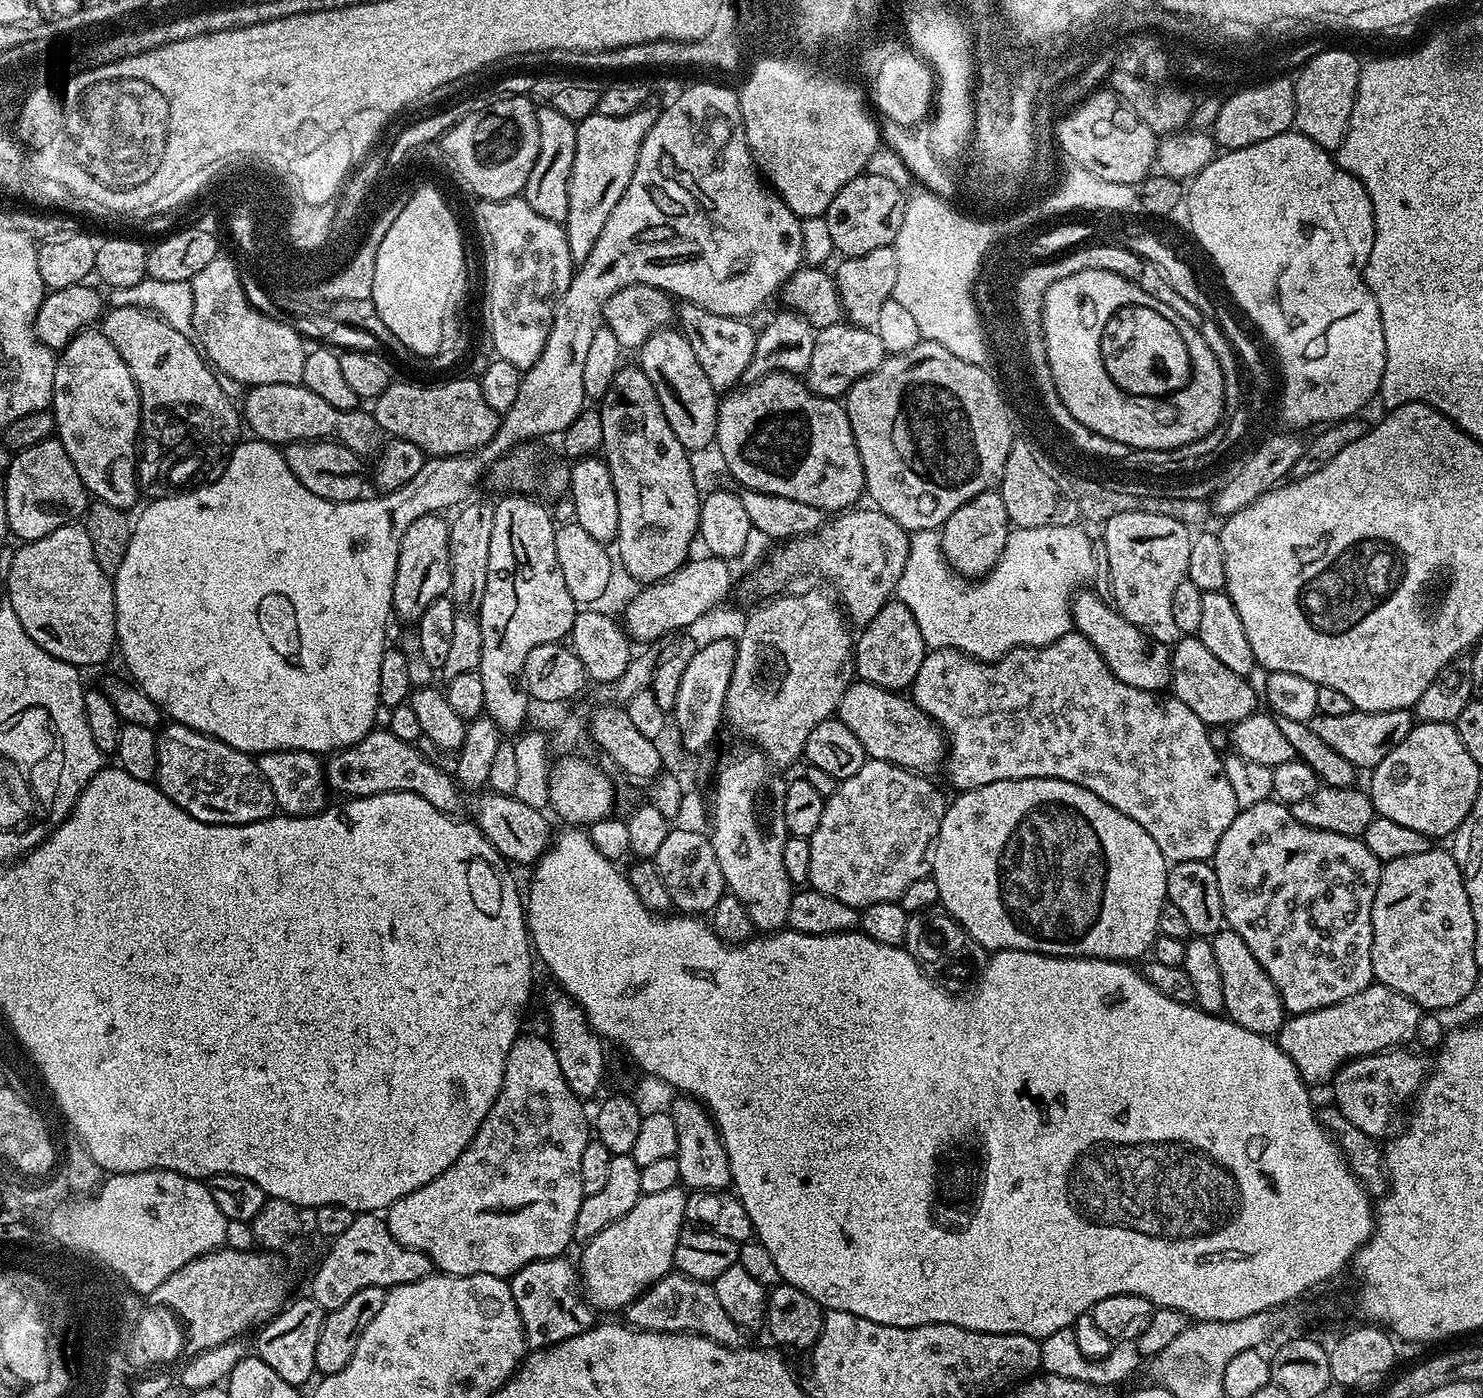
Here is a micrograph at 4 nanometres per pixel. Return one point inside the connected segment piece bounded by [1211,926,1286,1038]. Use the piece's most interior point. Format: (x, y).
(1250, 999)

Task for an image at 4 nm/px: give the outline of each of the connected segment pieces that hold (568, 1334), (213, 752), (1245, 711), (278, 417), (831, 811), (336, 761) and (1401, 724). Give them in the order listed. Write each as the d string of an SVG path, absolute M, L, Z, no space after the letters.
M564 1256L530 1262L510 1277L510 1283L514 1306L518 1306L518 1318L522 1320L524 1343L529 1349L566 1342L566 1338L574 1338L597 1323L597 1313L582 1295L577 1265Z
M168 722L159 729L158 770L155 785L198 822L207 824L249 824L277 815L274 790L262 778L256 760L247 752L234 750L213 736L185 724Z
M1188 634L1177 640L1171 645L1170 659L1172 662L1171 695L1177 700L1186 702L1186 706L1190 706L1190 710L1194 710L1194 714L1198 714L1198 718L1202 718L1204 724L1231 726L1242 722L1242 718L1251 716L1257 711L1258 692L1257 689L1256 692L1252 689L1253 681L1234 674L1234 670L1222 666L1222 662L1218 662L1218 658L1214 658L1214 654L1210 654L1210 650L1202 646L1199 635Z
M258 384L247 389L244 396L242 420L248 423L253 437L267 444L287 446L295 440L335 440L345 444L362 458L375 457L382 448L382 430L371 411L338 410L330 402L318 398L314 390L298 384Z
M868 758L865 759L862 770L858 770L858 774L850 774L850 778L839 781L834 794L825 799L822 818L818 821L818 830L814 830L814 834L810 838L810 878L808 884L817 892L826 894L830 898L838 898L838 902L846 902L846 906L854 906L858 910L869 908L871 904L878 902L899 901L902 890L907 890L914 882L918 882L918 878L929 875L930 849L935 845L936 835L944 817L946 799L944 800L943 794L928 780L931 779L919 772L909 772L907 768L900 768L896 764Z
M373 730L354 746L342 748L327 757L326 784L333 793L341 792L344 798L387 792L418 794L418 798L426 798L430 806L452 814L460 804L462 789L453 773L443 772L440 766L437 761L429 760L423 752L419 752L415 744L402 742L402 738L394 738L394 734L387 730Z
M1399 708L1389 712L1361 712L1353 710L1350 714L1319 714L1312 717L1310 725L1314 733L1326 742L1337 754L1342 754L1347 762L1357 770L1371 770L1390 754L1390 750L1414 727L1414 716L1409 709Z

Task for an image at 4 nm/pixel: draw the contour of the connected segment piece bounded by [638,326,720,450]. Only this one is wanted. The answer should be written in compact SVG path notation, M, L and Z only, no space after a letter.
M672 326L659 329L653 336L646 338L646 342L638 350L638 356L638 367L646 374L646 378L650 378L658 394L658 402L662 402L666 422L670 422L670 430L678 434L678 442L682 442L682 446L689 450L711 445L716 438L716 419L720 409L718 393L710 386L710 378L706 378L702 366L698 366L698 358L694 358L694 350L690 350L690 342L684 337L683 331Z

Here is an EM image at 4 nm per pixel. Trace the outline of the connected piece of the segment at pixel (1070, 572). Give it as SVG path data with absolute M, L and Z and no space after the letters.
M1079 523L1067 524L1066 526L1034 526L1033 528L1013 527L1006 538L1006 546L998 558L998 562L986 573L979 577L975 582L969 582L959 572L953 572L948 565L948 560L944 556L944 551L940 545L939 531L914 532L910 536L910 550L906 554L906 566L902 566L902 576L898 578L898 584L894 593L895 599L904 603L910 608L910 613L914 614L914 620L921 630L922 638L925 639L927 647L933 648L953 648L959 652L964 652L967 656L973 656L975 660L991 662L1001 660L1007 652L1012 652L1016 648L1041 648L1058 638L1062 638L1067 632L1073 631L1072 604L1073 597L1076 596L1078 589L1093 579L1096 575L1096 553L1097 549L1092 548L1092 540L1080 529Z

